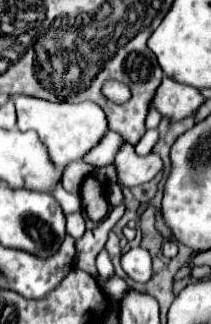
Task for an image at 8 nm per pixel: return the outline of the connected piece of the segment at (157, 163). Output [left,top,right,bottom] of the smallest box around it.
[113,143,163,187]

